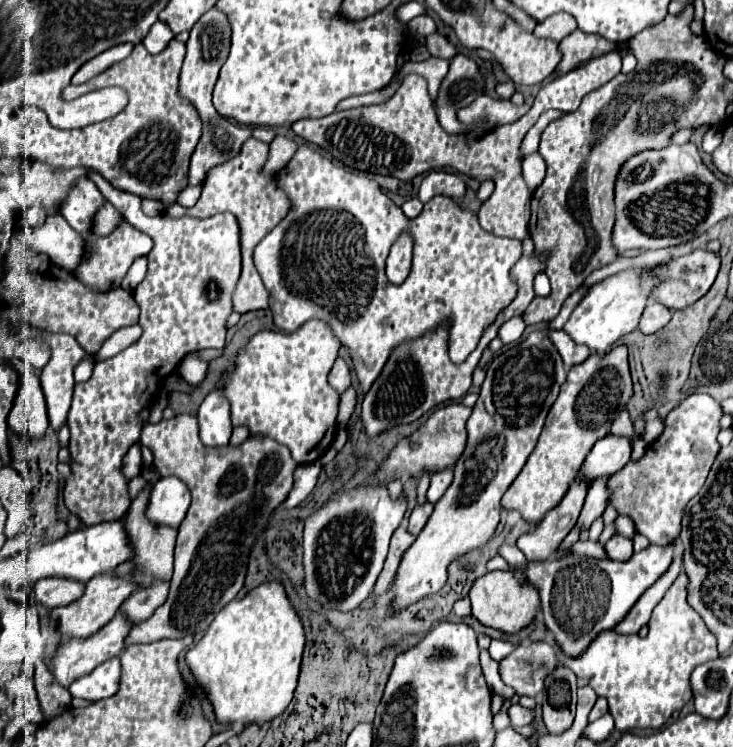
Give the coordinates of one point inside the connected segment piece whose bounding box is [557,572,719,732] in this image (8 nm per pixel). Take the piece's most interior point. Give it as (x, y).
(645, 680)

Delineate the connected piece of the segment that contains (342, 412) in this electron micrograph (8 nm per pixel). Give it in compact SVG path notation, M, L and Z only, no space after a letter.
M347 388L347 390L341 394L341 402L339 402L339 414L337 414L337 424L339 424L339 428L345 428L345 426L347 426L353 408L355 408L355 390L353 390L353 388Z

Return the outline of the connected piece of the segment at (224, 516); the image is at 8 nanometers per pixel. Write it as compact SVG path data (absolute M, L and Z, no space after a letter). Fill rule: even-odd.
M189 414L143 426L141 444L153 452L157 472L183 480L193 500L179 526L169 598L149 620L131 628L125 638L125 648L159 638L183 638L203 632L219 610L243 588L249 548L267 526L271 512L283 502L287 490L291 490L297 464L285 446L271 442L271 438L249 436L237 448L207 448L201 444L197 432L197 420ZM221 524L229 524L229 528L221 528Z

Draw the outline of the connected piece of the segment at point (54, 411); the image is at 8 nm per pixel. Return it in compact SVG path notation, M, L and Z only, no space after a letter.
M43 332L41 334L41 340L43 344L49 346L51 350L51 358L47 362L47 366L43 368L41 372L41 386L43 386L43 394L45 394L45 400L47 400L47 414L49 414L49 426L59 432L65 424L67 424L67 414L69 414L69 408L71 408L71 396L73 396L73 386L75 386L75 380L73 380L73 368L89 358L89 354L77 344L77 340L69 334L53 334L53 332Z

